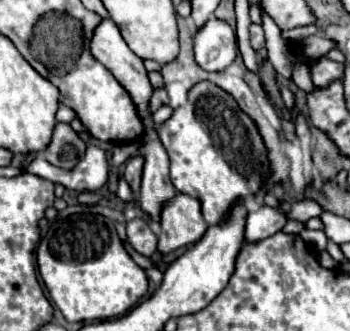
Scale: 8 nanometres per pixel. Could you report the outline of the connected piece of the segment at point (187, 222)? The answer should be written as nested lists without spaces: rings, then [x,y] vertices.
[[[178,193],[162,209],[160,227],[162,227],[160,237],[158,237],[160,253],[170,253],[174,249],[192,247],[204,237],[208,229],[202,217],[200,201],[196,201],[194,197],[182,195],[182,193]]]

